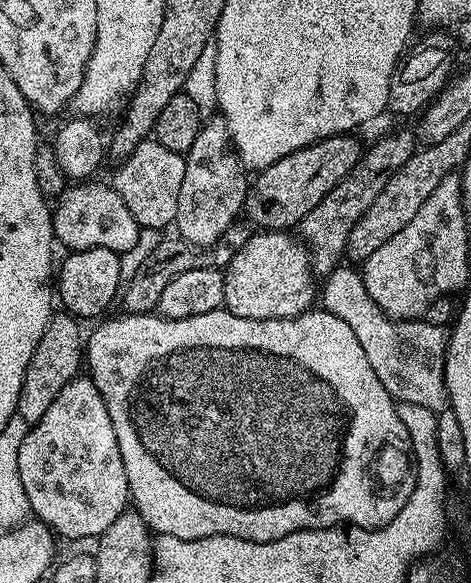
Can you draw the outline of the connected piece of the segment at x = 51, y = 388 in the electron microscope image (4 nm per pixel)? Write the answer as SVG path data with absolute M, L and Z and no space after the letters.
M57 311L48 320L46 330L42 330L42 338L38 338L38 346L26 366L26 374L22 382L22 390L18 394L16 411L21 418L34 425L46 410L54 403L54 398L62 391L66 382L75 380L82 368L82 332L81 321L67 311Z

